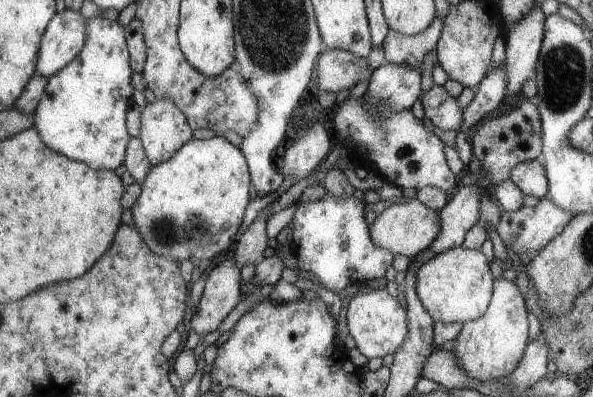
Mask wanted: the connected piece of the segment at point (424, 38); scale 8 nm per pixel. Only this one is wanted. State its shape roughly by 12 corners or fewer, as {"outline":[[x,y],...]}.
{"outline":[[443,22],[404,35],[389,29],[385,60],[421,71],[436,48]]}

